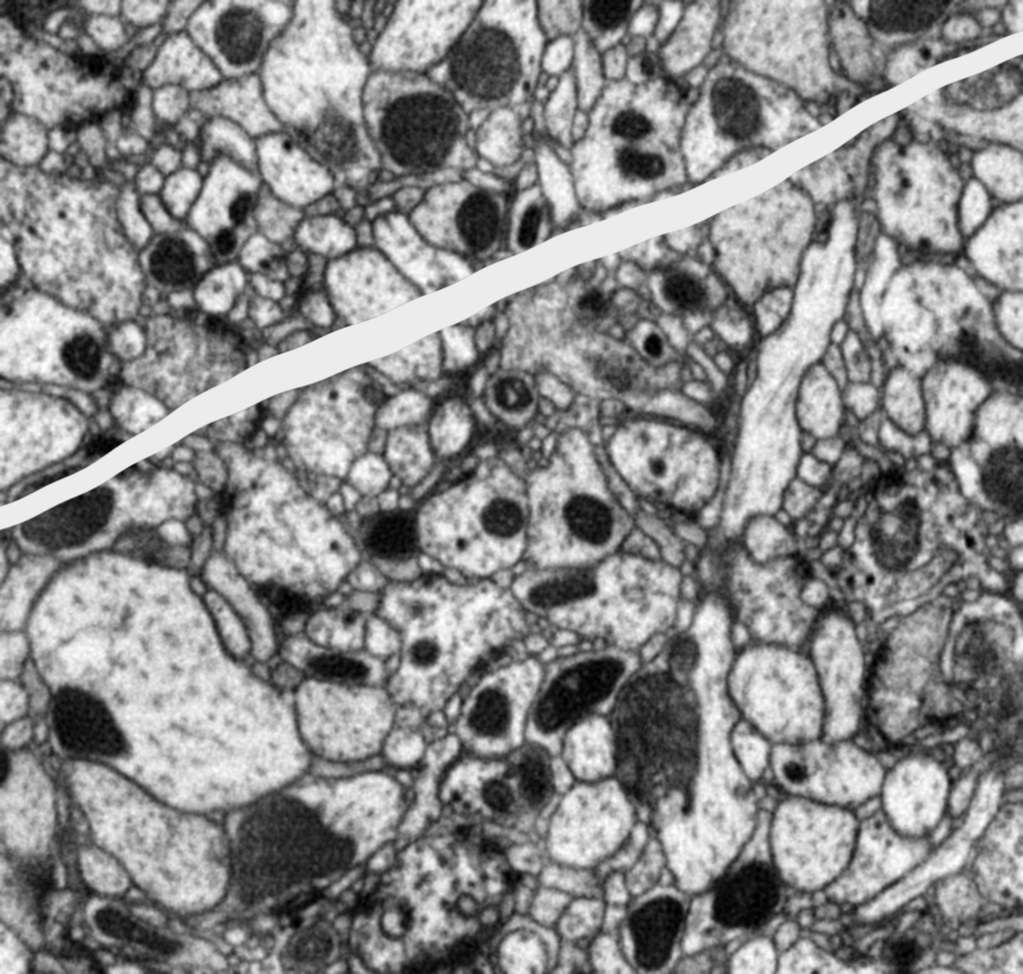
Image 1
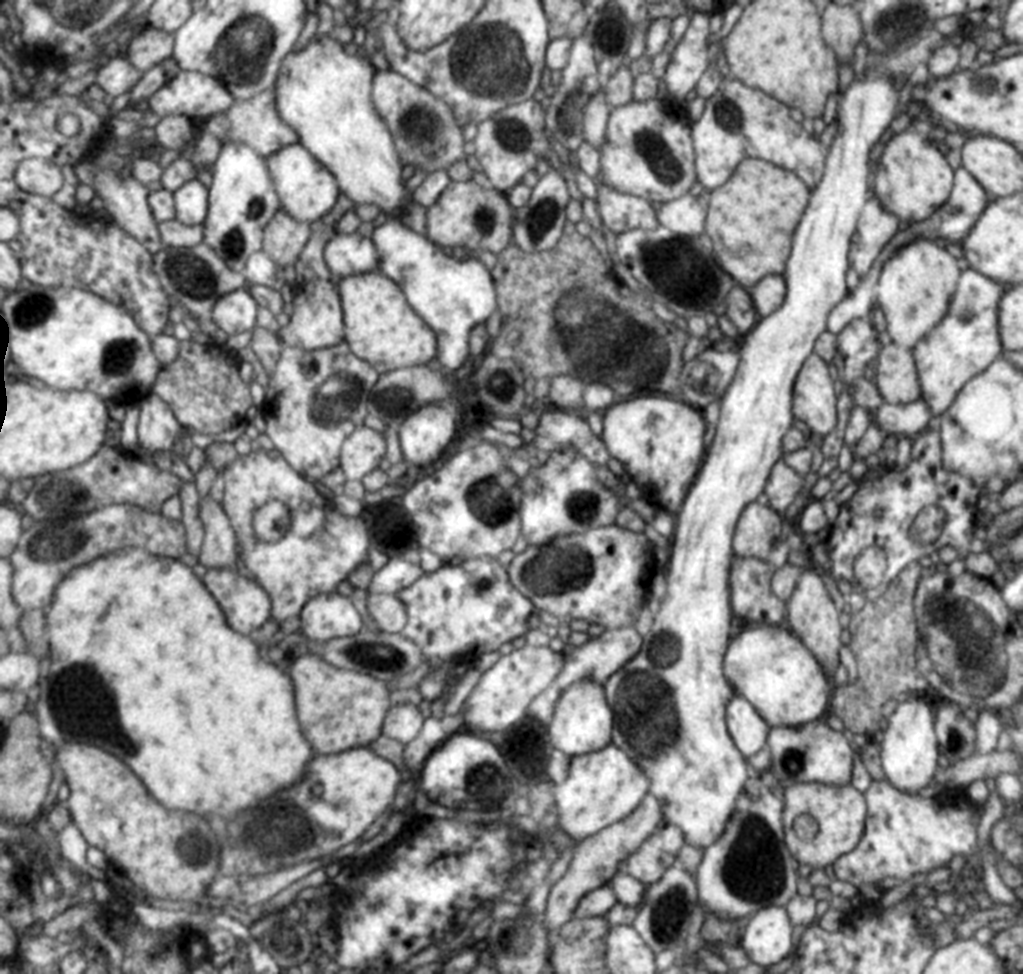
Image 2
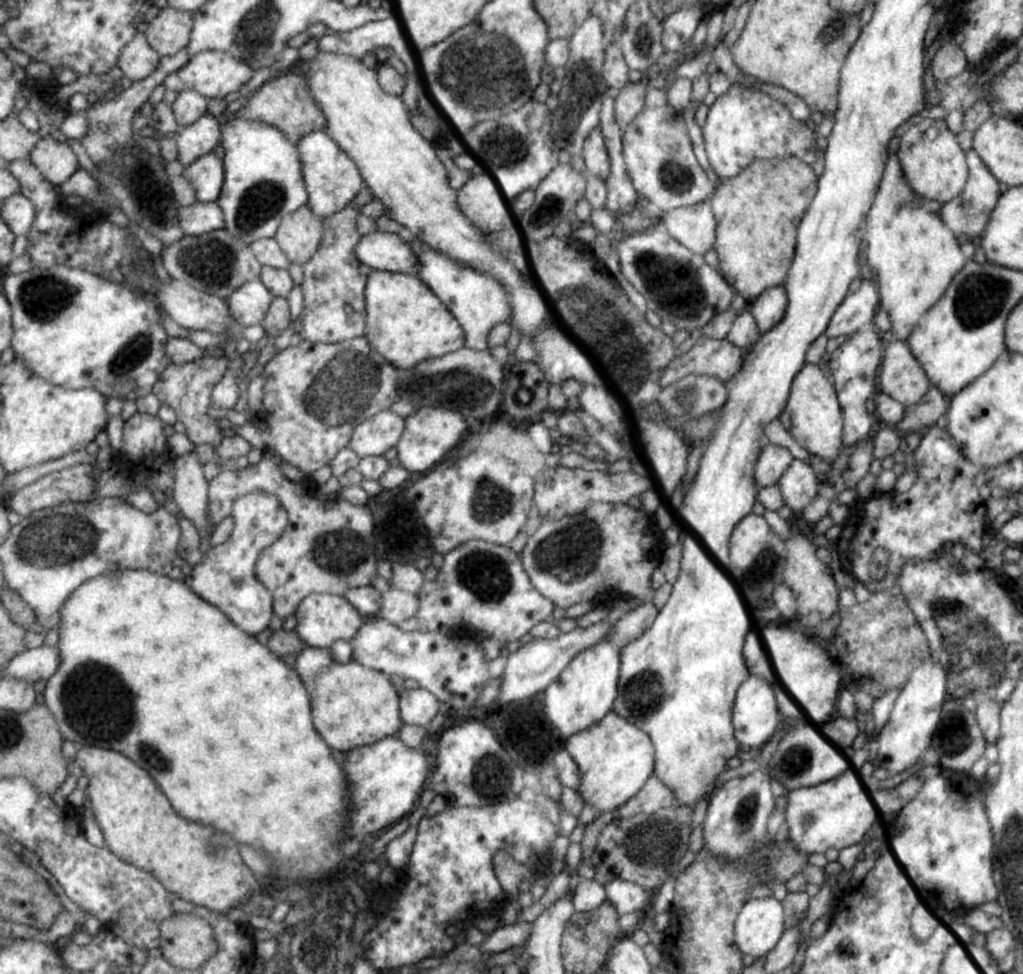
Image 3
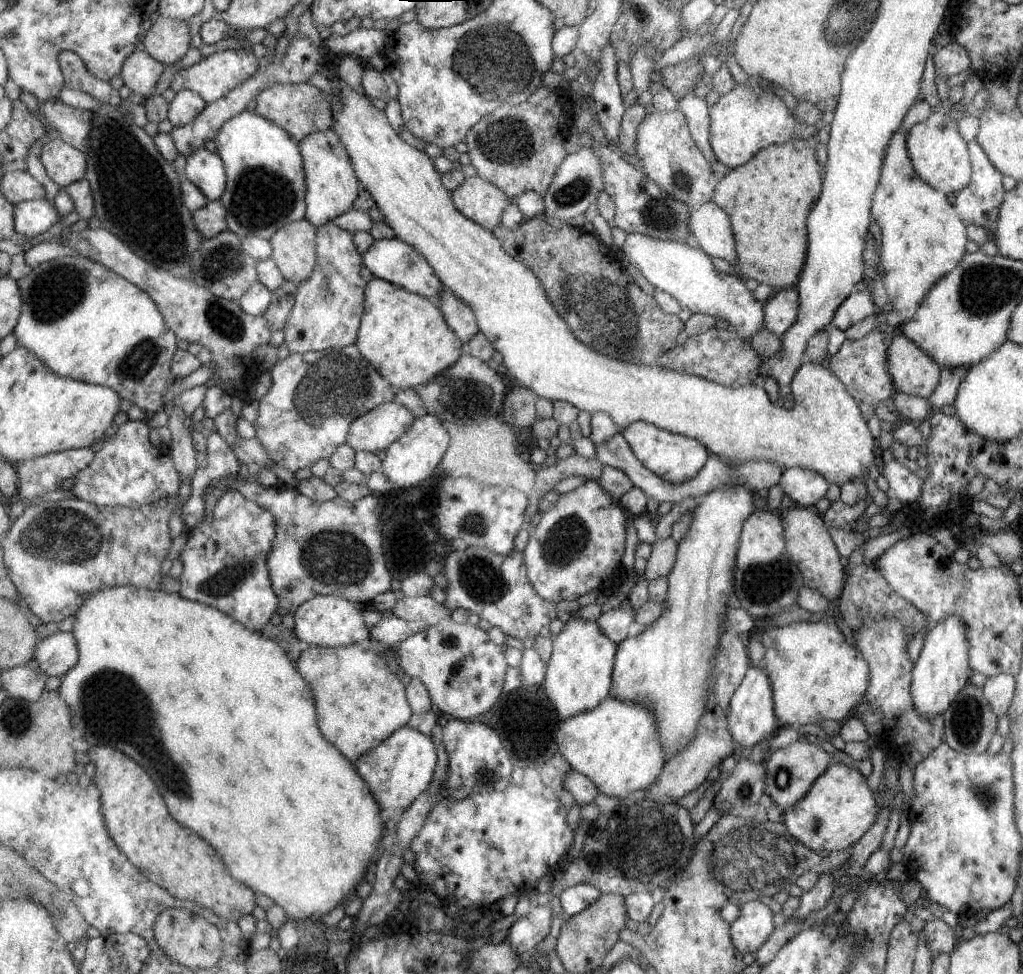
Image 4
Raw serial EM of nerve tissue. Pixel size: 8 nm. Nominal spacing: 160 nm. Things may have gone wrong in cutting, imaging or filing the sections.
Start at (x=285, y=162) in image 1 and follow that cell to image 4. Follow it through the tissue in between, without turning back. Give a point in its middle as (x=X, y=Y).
(x=333, y=188)

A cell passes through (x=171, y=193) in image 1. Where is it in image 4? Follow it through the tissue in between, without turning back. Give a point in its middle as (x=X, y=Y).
(x=206, y=169)

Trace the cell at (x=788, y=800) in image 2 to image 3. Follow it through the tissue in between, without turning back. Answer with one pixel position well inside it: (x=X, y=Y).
(x=844, y=810)

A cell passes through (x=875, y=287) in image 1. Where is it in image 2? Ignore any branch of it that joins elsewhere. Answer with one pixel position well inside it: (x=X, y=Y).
(x=875, y=226)

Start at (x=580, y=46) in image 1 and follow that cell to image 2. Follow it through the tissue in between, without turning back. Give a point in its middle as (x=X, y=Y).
(x=594, y=122)

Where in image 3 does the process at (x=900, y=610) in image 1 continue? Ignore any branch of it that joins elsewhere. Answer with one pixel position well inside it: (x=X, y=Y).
(x=944, y=507)

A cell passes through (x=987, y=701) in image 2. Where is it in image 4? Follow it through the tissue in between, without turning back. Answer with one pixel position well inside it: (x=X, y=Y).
(x=987, y=600)

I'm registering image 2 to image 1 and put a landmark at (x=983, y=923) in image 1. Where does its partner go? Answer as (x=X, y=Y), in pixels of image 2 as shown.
(x=990, y=906)

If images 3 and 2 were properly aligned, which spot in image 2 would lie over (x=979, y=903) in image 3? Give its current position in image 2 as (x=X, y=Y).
(x=1001, y=894)

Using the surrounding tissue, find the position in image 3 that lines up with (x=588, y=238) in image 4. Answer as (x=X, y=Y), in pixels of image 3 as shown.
(x=578, y=244)

